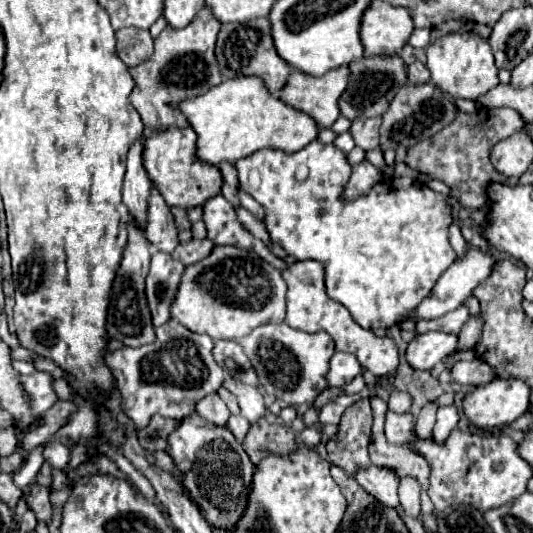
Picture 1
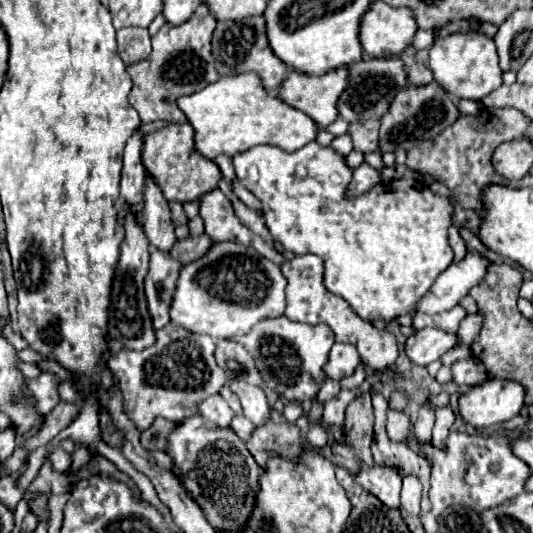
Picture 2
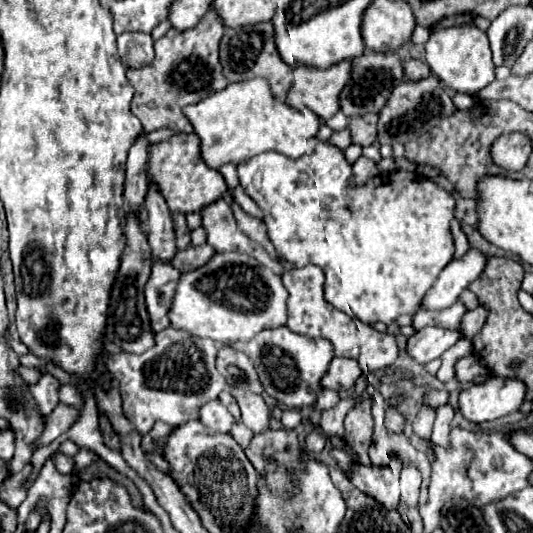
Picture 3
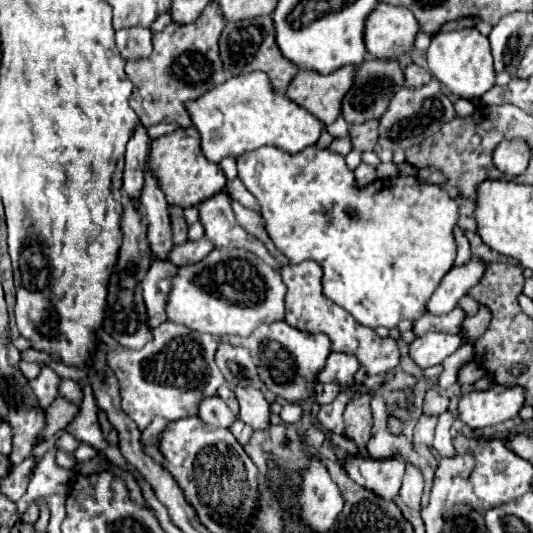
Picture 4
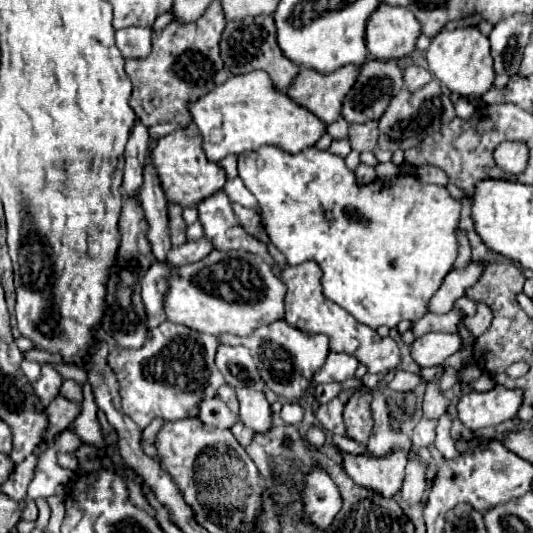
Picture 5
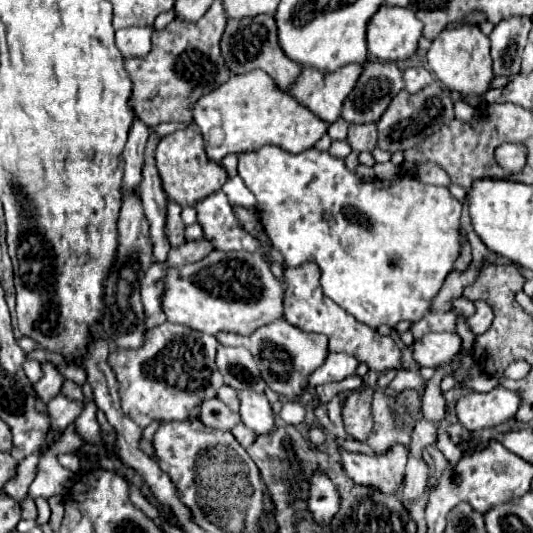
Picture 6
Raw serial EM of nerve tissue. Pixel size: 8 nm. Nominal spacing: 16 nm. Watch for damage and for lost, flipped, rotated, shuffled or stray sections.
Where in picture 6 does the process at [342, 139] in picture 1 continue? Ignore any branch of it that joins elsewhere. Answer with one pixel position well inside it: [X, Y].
[341, 149]

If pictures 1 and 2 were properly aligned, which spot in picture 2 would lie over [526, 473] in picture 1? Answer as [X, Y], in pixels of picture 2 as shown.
[523, 473]

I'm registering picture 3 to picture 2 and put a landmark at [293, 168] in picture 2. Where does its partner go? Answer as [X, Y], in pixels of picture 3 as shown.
[295, 174]

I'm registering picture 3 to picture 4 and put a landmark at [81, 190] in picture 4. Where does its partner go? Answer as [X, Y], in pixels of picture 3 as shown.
[82, 195]

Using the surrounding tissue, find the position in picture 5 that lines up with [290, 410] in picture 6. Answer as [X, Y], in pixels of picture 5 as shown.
[290, 410]

